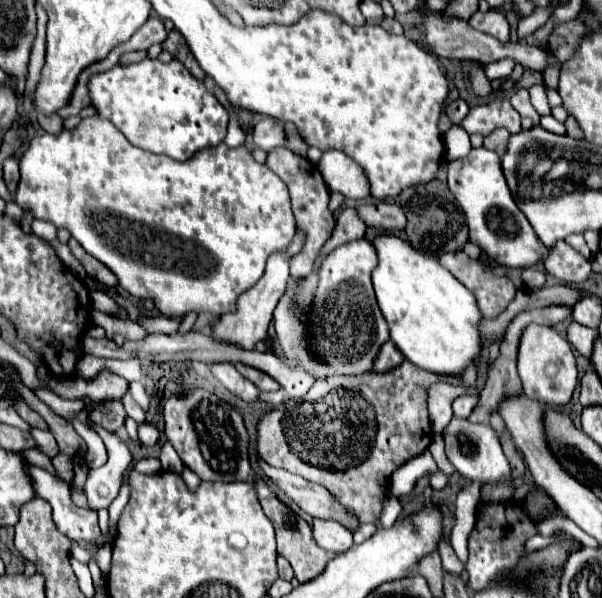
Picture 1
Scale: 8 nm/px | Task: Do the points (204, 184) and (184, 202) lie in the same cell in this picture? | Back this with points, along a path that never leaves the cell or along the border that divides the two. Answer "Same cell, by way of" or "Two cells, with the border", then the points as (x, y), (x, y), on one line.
Same cell, by way of (195, 185), (182, 198)

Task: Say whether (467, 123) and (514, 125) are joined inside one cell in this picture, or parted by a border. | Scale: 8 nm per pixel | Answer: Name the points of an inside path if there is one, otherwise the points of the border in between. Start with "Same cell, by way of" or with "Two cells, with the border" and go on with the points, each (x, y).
Same cell, by way of (486, 115)

